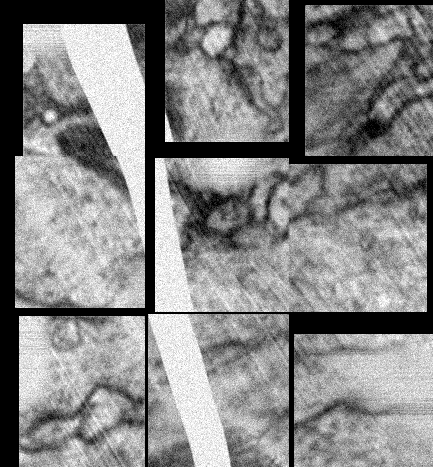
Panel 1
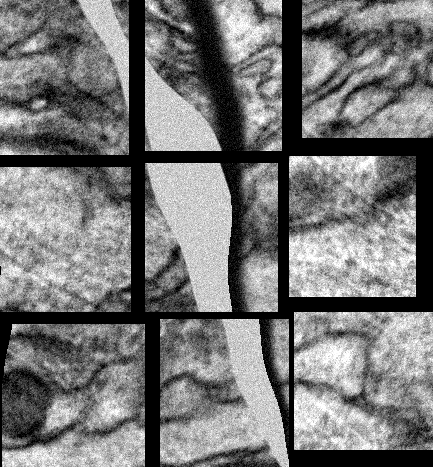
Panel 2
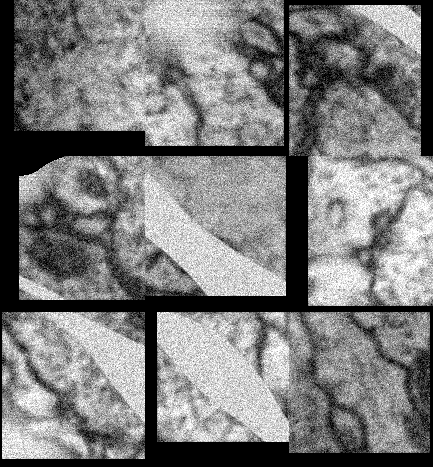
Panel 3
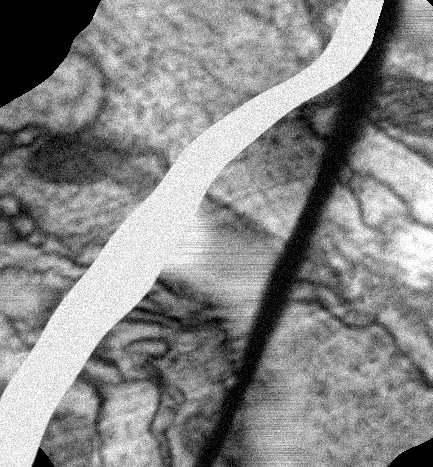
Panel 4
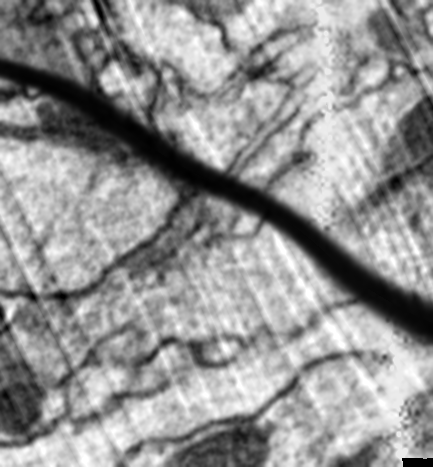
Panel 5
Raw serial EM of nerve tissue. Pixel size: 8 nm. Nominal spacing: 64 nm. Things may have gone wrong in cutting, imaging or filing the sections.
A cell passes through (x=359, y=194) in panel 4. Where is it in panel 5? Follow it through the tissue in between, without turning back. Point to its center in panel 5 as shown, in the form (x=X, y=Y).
(x=171, y=358)

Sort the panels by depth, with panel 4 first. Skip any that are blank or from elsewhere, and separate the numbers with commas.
4, 2, 5, 3, 1

